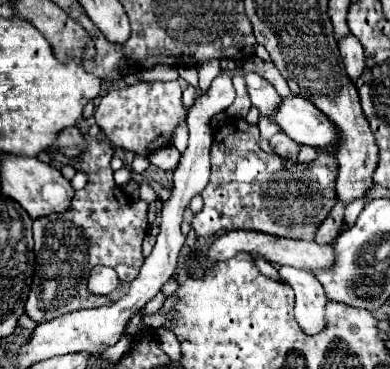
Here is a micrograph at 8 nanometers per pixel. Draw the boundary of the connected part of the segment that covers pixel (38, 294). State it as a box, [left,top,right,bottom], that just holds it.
[25,127,147,323]

